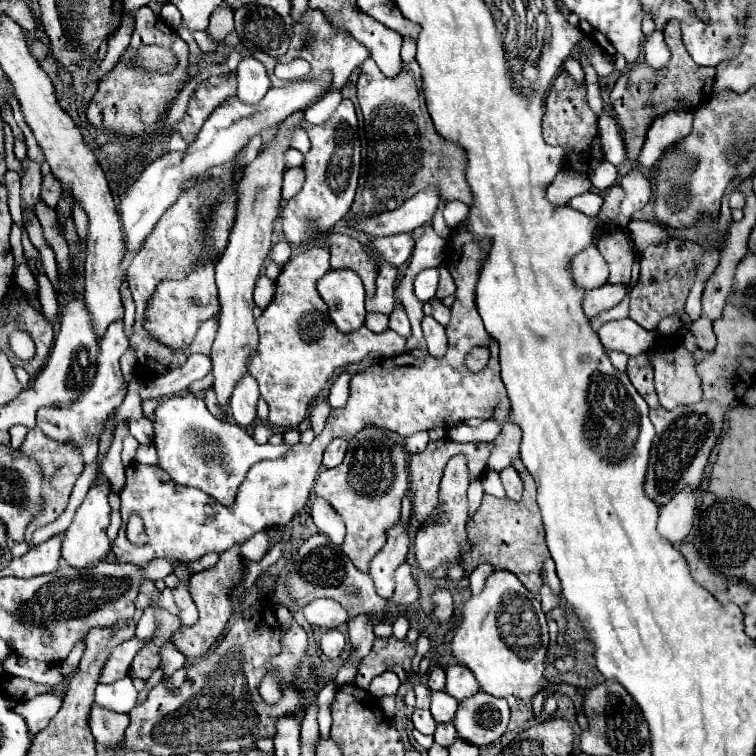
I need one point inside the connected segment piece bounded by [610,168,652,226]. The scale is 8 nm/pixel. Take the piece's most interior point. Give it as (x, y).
(638, 192)

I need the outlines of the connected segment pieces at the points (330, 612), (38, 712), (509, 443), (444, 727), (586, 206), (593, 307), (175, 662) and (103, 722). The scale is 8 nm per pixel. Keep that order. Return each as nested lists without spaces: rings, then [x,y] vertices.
[[[320,598],[320,600],[312,600],[310,604],[306,604],[302,608],[306,620],[312,626],[326,626],[326,628],[336,628],[344,622],[348,622],[348,612],[342,608],[342,604],[338,604],[336,600],[330,598]]]
[[[54,690],[54,692],[40,694],[28,702],[20,702],[14,706],[14,712],[24,716],[28,724],[28,732],[32,732],[32,736],[42,732],[48,726],[48,722],[56,716],[56,712],[62,706],[62,694],[64,692]]]
[[[506,422],[504,432],[493,441],[494,447],[488,460],[488,468],[500,472],[506,466],[510,466],[512,460],[520,456],[520,452],[518,452],[520,438],[522,438],[520,428]]]
[[[448,722],[448,724],[438,724],[436,726],[436,732],[434,732],[434,742],[436,744],[448,748],[454,740],[456,740],[456,728],[454,728],[454,724]]]
[[[586,192],[582,196],[576,196],[570,200],[568,205],[586,216],[598,216],[600,208],[604,204],[604,198],[598,192]]]
[[[606,284],[604,288],[596,288],[596,290],[588,290],[584,296],[584,314],[588,318],[596,318],[600,312],[614,308],[626,294],[628,286],[612,286]]]
[[[166,642],[166,644],[162,646],[160,656],[162,656],[160,668],[162,668],[162,672],[164,672],[164,676],[166,676],[166,678],[168,678],[168,676],[172,676],[178,668],[182,668],[182,666],[186,664],[186,656],[184,656],[182,652],[178,652],[170,642]]]
[[[94,704],[88,724],[90,724],[90,730],[98,744],[104,744],[110,750],[122,748],[124,730],[128,728],[128,714],[108,712],[106,708],[100,708],[98,704]]]

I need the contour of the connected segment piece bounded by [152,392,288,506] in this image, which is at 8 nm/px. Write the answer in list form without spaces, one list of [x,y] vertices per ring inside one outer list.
[[[190,392],[176,394],[160,404],[154,412],[152,424],[152,444],[158,450],[158,466],[166,470],[176,484],[204,490],[224,506],[232,506],[238,486],[256,462],[280,458],[288,452],[286,444],[256,444],[254,438],[238,424],[214,418],[204,400]]]

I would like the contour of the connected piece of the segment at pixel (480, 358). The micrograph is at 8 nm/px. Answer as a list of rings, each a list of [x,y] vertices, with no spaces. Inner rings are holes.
[[[474,348],[472,354],[466,358],[466,366],[472,370],[472,372],[478,372],[482,370],[486,364],[488,364],[488,350],[486,348]]]

